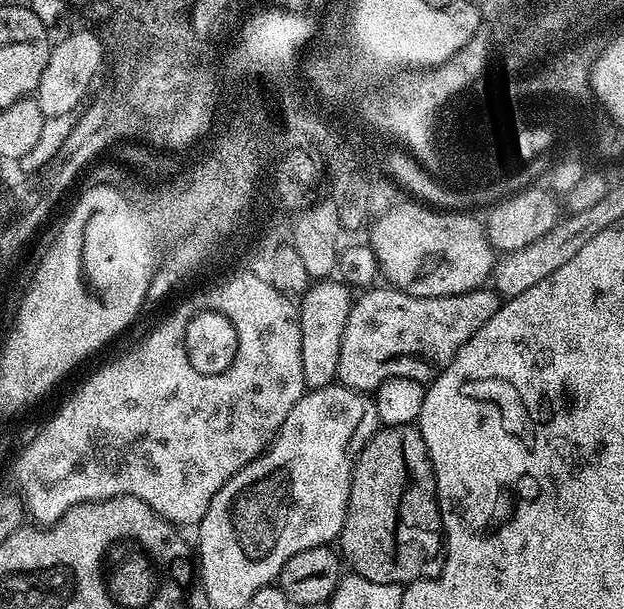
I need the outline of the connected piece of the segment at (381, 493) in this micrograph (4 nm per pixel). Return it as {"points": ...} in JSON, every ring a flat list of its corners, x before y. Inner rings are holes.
{"points":[[417,425,409,426,382,426,377,433,371,436,366,446,359,452,355,460,354,475,351,480,351,494,348,496,347,512,344,516,343,528,340,535,342,542,342,554,346,557,349,569,353,573,364,576,364,580,372,580,376,584,396,584,402,586,411,582,417,582,420,578,437,578,442,572,440,559,444,554,444,535,442,532,442,513,438,507,438,489,434,479,432,460,428,456,428,448,424,444,424,436,417,428]]}

